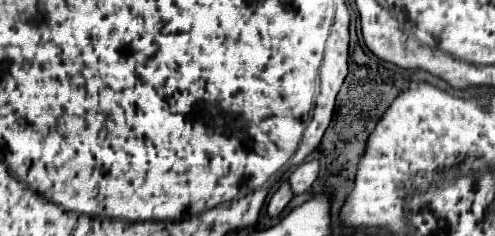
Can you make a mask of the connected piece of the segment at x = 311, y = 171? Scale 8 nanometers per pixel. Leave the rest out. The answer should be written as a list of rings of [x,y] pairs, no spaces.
[[[307,161],[307,163],[299,165],[289,177],[289,185],[291,185],[293,195],[305,193],[313,185],[313,181],[317,179],[317,173],[319,173],[319,163],[317,161]]]

